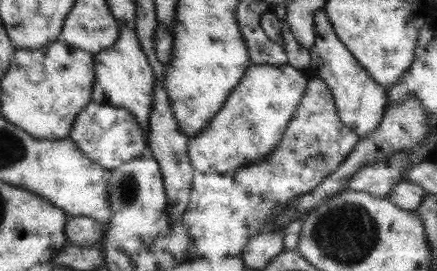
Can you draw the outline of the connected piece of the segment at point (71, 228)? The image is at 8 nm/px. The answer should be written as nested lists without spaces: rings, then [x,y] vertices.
[[[88,216],[68,217],[65,233],[68,242],[73,245],[90,248],[99,244],[104,237],[106,224],[96,222]]]

